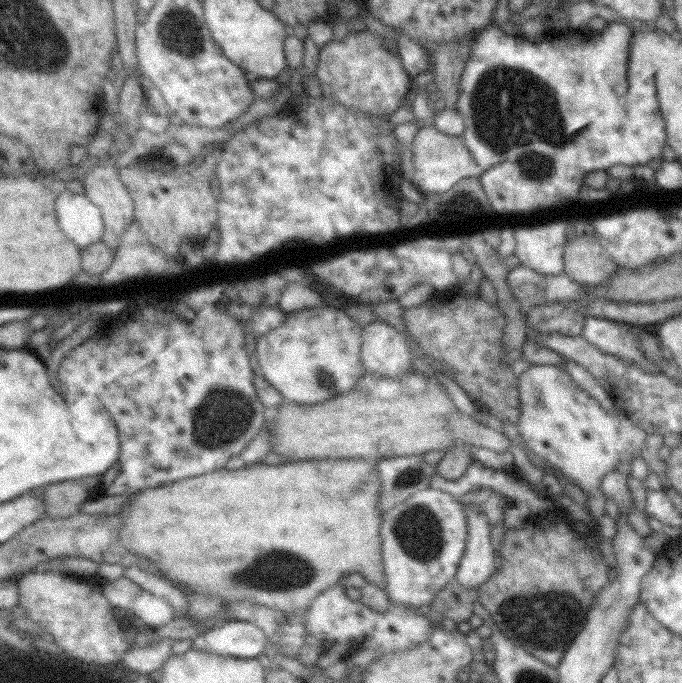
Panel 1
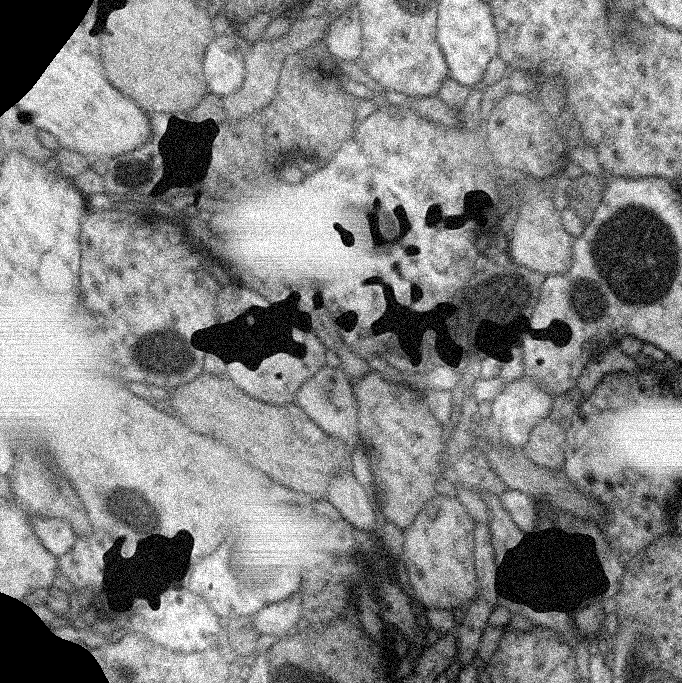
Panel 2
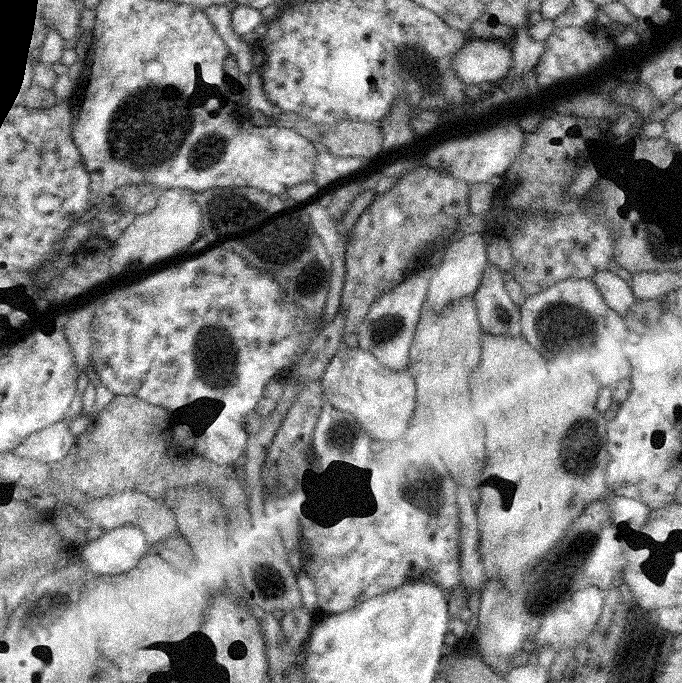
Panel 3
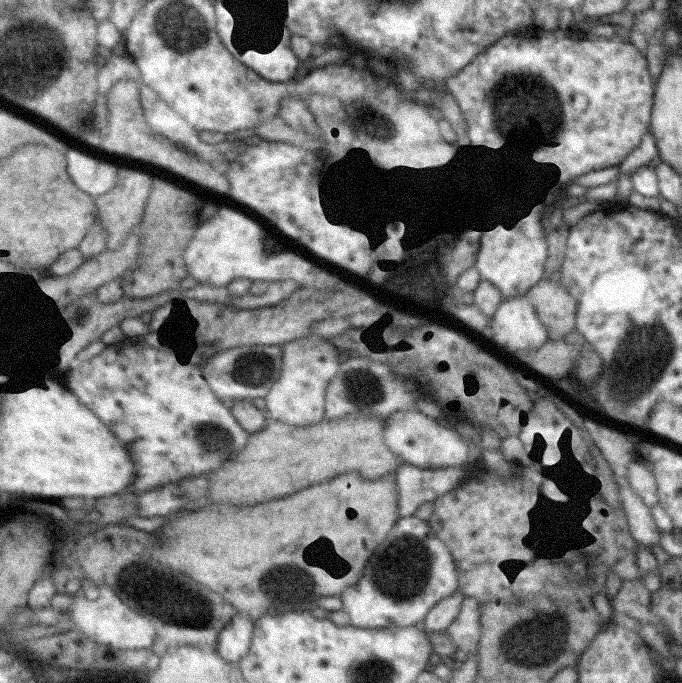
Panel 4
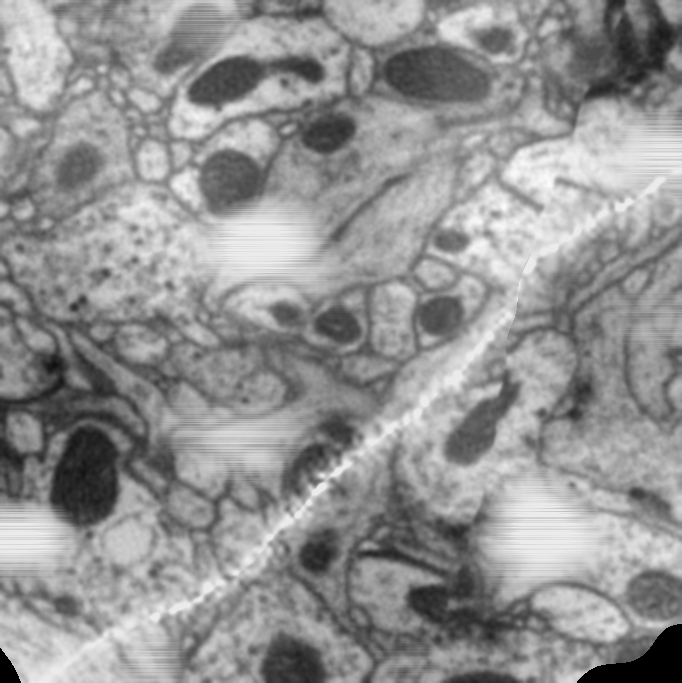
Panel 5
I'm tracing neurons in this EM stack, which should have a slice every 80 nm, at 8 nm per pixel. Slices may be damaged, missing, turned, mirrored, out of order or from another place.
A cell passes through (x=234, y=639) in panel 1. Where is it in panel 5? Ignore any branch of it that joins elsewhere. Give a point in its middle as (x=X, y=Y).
(x=359, y=76)

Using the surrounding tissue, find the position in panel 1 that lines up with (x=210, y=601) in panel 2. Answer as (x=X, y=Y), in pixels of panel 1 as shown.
(x=410, y=599)

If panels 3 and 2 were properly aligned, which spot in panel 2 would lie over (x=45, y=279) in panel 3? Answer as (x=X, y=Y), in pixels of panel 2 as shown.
(x=539, y=100)

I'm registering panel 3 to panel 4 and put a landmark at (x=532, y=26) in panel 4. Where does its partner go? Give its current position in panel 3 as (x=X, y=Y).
(x=72, y=105)

